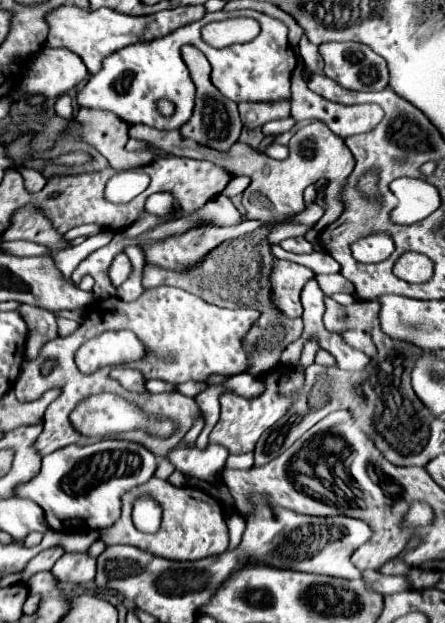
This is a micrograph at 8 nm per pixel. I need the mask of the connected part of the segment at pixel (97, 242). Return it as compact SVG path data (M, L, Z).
M101 231L101 233L93 235L93 237L89 237L87 241L83 241L81 245L77 245L77 247L61 249L61 251L55 253L55 265L57 265L59 271L69 279L71 273L73 273L73 269L75 269L87 255L91 255L91 253L97 251L99 247L107 245L111 239L113 239L113 233L111 233L111 231Z

